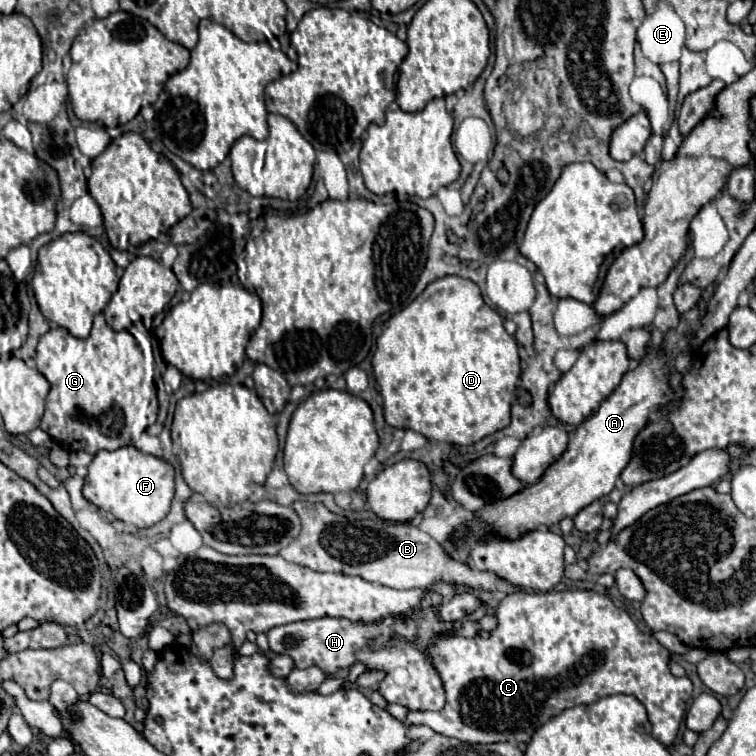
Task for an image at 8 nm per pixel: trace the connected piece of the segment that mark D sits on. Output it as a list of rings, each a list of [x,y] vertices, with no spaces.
[[[448,276],[448,278],[440,278],[436,282],[430,282],[426,286],[426,290],[410,304],[406,306],[402,312],[394,314],[382,328],[382,334],[376,340],[376,352],[372,356],[372,368],[374,368],[374,378],[380,386],[382,398],[384,398],[384,418],[390,426],[394,428],[410,428],[422,436],[426,436],[428,440],[436,440],[436,442],[450,442],[450,444],[474,444],[478,440],[482,440],[488,434],[494,434],[498,430],[502,430],[504,426],[510,424],[510,402],[514,398],[516,392],[516,380],[520,378],[520,356],[518,356],[518,342],[504,330],[502,324],[502,316],[492,310],[480,294],[480,288],[468,280],[468,278],[460,278],[460,276]]]

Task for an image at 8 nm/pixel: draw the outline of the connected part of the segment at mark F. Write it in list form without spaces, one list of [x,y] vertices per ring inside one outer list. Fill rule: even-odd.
[[[132,444],[122,446],[114,452],[102,450],[88,466],[88,476],[84,480],[84,498],[96,504],[102,512],[122,520],[124,524],[148,528],[164,520],[170,512],[170,502],[174,498],[174,468],[164,458],[144,454]]]

